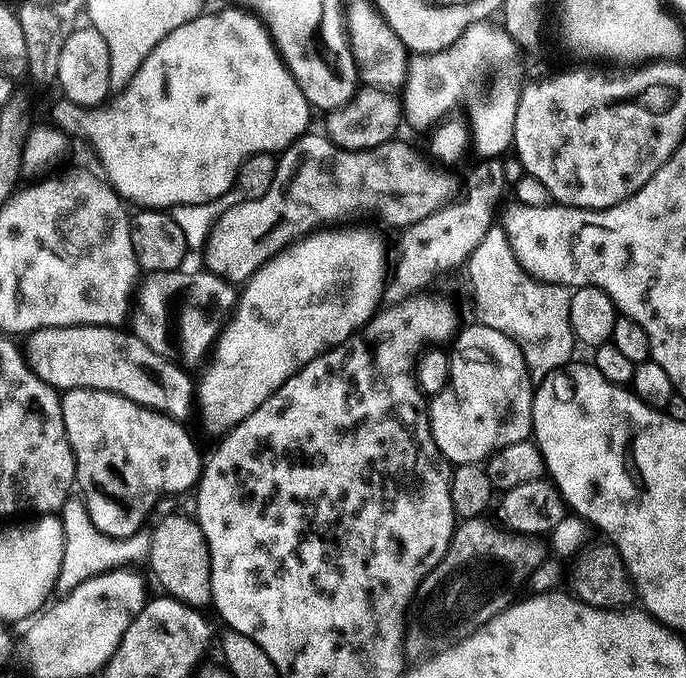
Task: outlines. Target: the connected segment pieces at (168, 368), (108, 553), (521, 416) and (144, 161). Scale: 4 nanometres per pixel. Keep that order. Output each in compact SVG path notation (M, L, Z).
M75 324L65 328L39 328L37 332L27 333L28 345L23 345L22 352L34 375L57 390L70 388L93 388L103 392L113 392L125 396L140 404L143 408L153 408L164 416L184 422L192 412L194 402L194 380L175 359L158 354L146 346L131 331L120 328L107 328L97 324Z
M79 498L65 500L62 509L64 521L64 553L62 554L62 566L56 579L55 591L63 594L74 590L82 582L94 578L98 574L108 572L112 568L127 565L145 555L148 550L149 537L144 534L128 536L125 540L112 540L109 536L103 536L90 522L90 518L84 510L84 502Z
M472 322L466 329L463 327L450 344L447 383L431 397L428 416L426 412L426 424L432 427L431 443L434 448L436 443L435 451L441 457L444 455L452 466L480 464L507 444L528 440L532 434L533 391L534 380L528 375L524 354L517 341L479 322Z
M228 8L225 12L208 10L203 14L193 15L191 20L178 26L169 36L162 38L162 42L158 42L158 46L154 46L154 50L142 62L139 70L131 73L132 81L125 86L124 93L117 100L109 99L103 106L87 109L87 112L81 113L82 116L77 118L77 126L92 142L92 146L100 158L100 164L104 167L105 174L103 173L103 175L117 196L125 201L133 200L134 203L140 204L136 206L144 210L171 210L179 204L208 203L231 190L236 183L238 170L242 166L242 162L246 162L246 158L263 152L279 154L285 148L289 148L299 136L303 136L309 131L310 105L307 98L302 94L302 90L290 74L290 70L280 59L280 53L277 52L271 36L268 35L263 20L251 11L248 12L243 12L240 8Z

